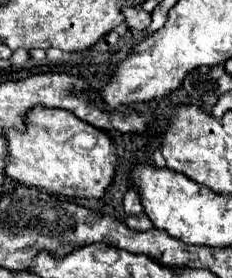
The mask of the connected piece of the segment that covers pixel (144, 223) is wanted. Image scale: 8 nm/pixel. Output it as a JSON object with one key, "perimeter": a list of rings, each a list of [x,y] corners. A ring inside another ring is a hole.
{"perimeter":[[[143,212],[141,216],[125,216],[125,224],[137,232],[145,232],[153,228],[153,222],[149,220],[149,216]]]}

